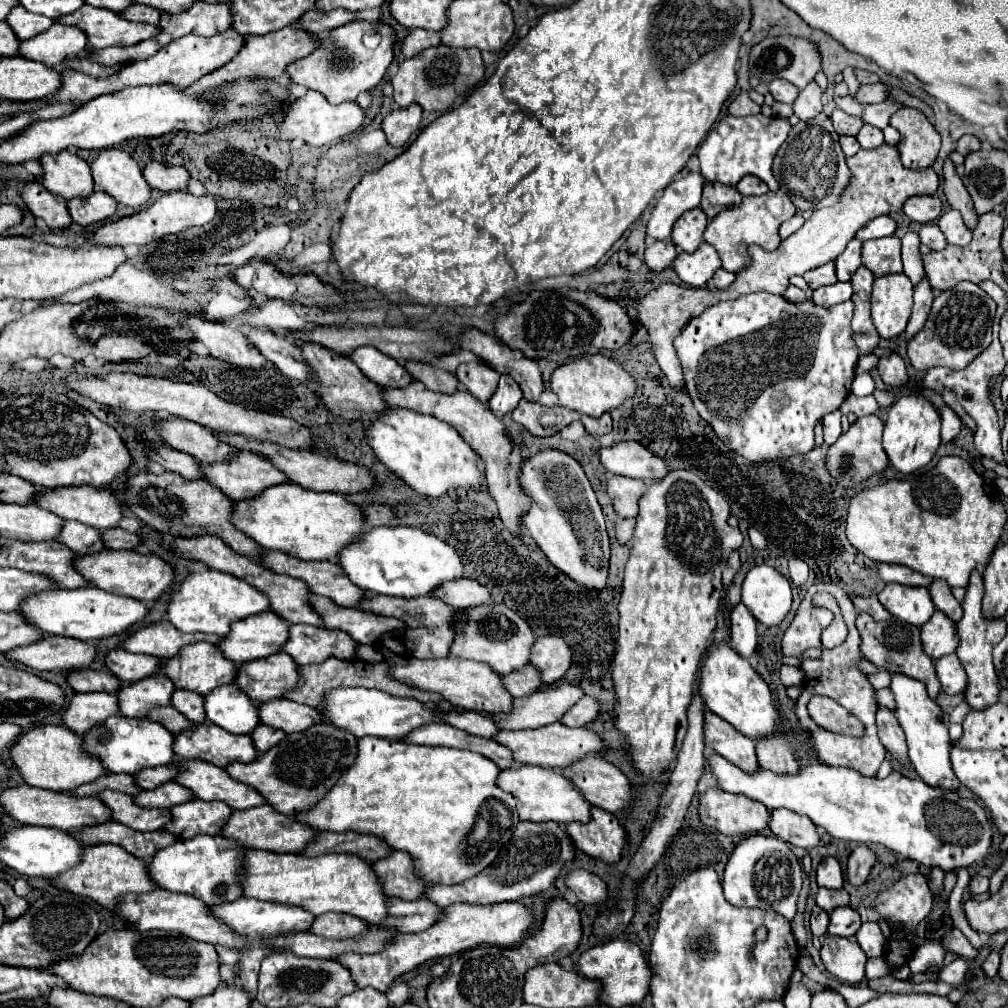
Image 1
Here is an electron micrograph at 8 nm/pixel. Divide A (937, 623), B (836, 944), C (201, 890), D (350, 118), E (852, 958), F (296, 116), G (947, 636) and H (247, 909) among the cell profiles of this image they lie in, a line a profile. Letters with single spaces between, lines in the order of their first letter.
A G
B E
C
D F
H

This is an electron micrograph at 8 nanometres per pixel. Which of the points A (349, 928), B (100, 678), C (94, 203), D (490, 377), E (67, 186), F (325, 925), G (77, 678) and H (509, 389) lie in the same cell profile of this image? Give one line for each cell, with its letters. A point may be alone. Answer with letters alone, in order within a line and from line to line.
A F
B G
C
D
E
H

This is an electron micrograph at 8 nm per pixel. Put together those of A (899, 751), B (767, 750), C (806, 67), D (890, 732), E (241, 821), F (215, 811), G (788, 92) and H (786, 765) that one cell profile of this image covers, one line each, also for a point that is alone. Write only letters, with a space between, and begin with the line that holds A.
A D
B H
C
E
F
G

